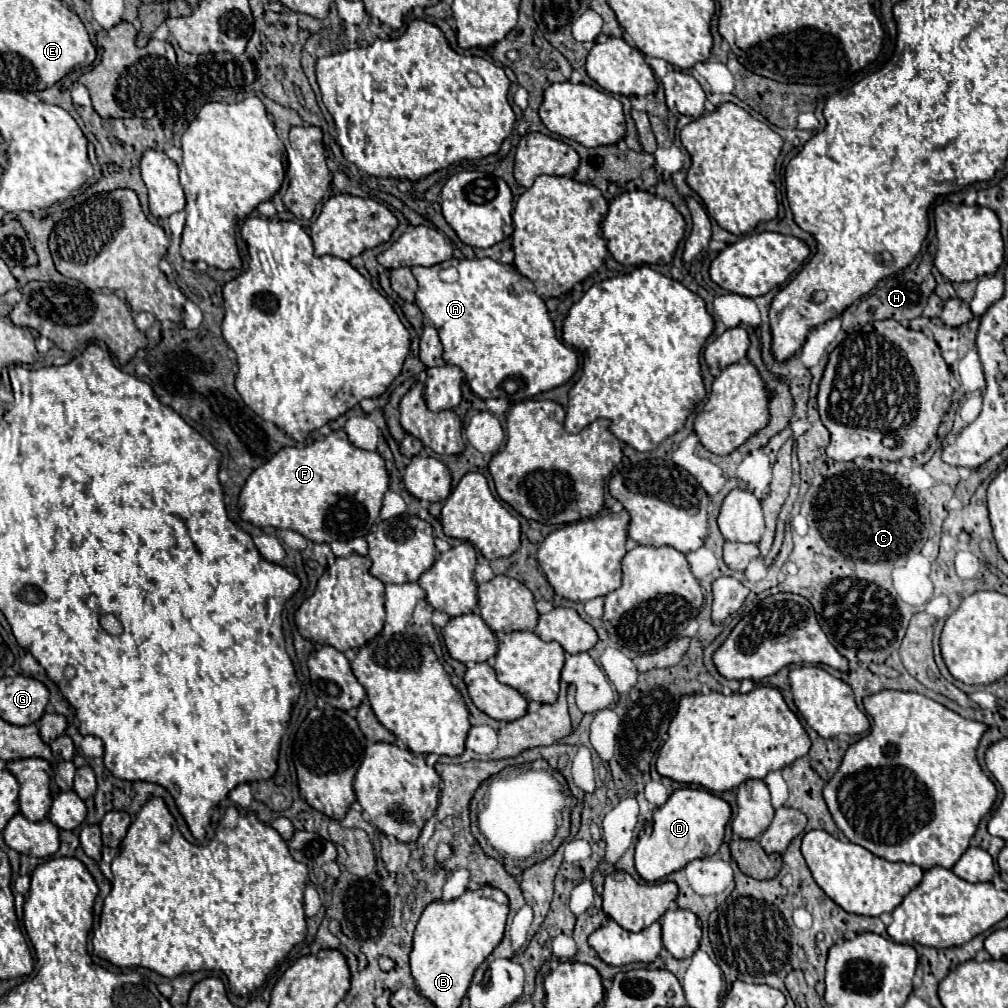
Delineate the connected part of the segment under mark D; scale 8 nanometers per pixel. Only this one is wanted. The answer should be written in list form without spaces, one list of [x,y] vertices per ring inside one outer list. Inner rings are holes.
[[[676,789],[664,805],[654,809],[650,837],[640,837],[636,843],[636,871],[644,881],[654,883],[686,867],[692,859],[712,857],[724,839],[730,813],[730,805],[706,789]]]

